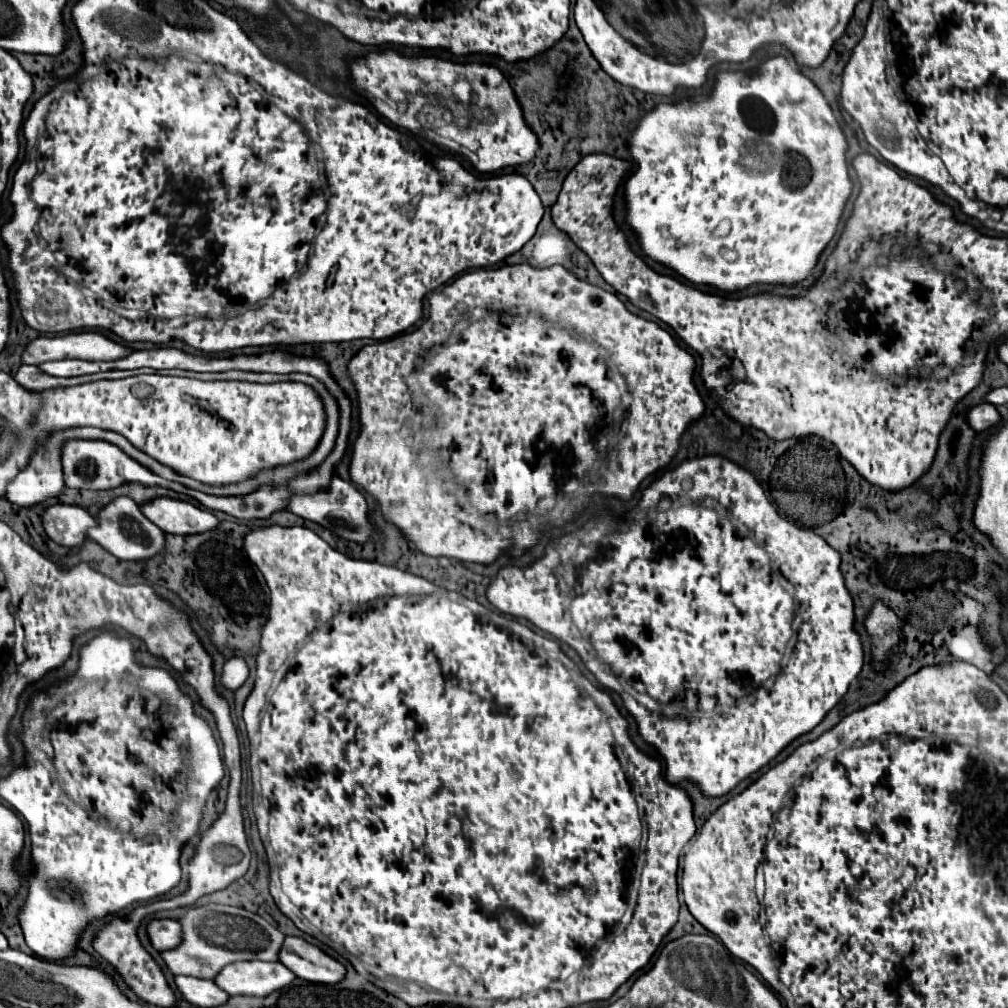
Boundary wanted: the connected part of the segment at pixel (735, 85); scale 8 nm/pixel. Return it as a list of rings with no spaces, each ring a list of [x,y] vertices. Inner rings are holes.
[[[771,57],[759,65],[759,69],[749,75],[743,71],[719,71],[715,75],[715,85],[709,95],[699,97],[687,97],[677,103],[659,103],[655,109],[645,113],[635,131],[631,133],[631,139],[627,143],[627,151],[633,159],[633,171],[629,179],[625,181],[625,223],[635,231],[639,247],[643,255],[651,257],[653,261],[665,265],[667,269],[675,271],[683,279],[687,279],[693,285],[709,285],[725,293],[737,293],[751,285],[787,285],[793,287],[801,281],[805,281],[811,273],[811,269],[817,265],[823,249],[837,233],[837,225],[841,221],[845,203],[853,191],[853,183],[847,169],[847,137],[835,119],[829,103],[825,101],[819,87],[805,77],[797,65],[793,63],[794,58]],[[741,247],[749,247],[747,255],[749,261],[743,261]],[[721,249],[731,249],[737,253],[735,261],[727,261],[721,255]]]

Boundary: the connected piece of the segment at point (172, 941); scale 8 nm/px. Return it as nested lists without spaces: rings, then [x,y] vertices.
[[[153,919],[147,923],[147,937],[157,951],[173,949],[181,943],[181,925],[173,919]]]

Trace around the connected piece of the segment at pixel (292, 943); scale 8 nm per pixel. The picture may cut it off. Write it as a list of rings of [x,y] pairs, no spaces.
[[[285,937],[279,961],[285,963],[299,979],[309,983],[339,983],[345,977],[345,967],[341,963],[301,937]]]

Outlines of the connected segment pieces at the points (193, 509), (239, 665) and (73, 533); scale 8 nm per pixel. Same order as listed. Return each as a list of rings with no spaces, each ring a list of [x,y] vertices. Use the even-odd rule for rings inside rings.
[[[159,497],[157,501],[147,501],[145,505],[139,505],[139,509],[163,533],[193,535],[217,527],[217,517],[211,511],[205,511],[189,501]]]
[[[233,657],[233,659],[225,661],[225,665],[223,665],[221,685],[225,689],[229,689],[229,691],[235,691],[235,689],[239,689],[245,683],[247,675],[249,675],[247,663],[241,657]]]
[[[65,503],[47,507],[41,515],[41,521],[49,539],[65,547],[81,547],[87,539],[85,529],[97,525],[85,509]]]

